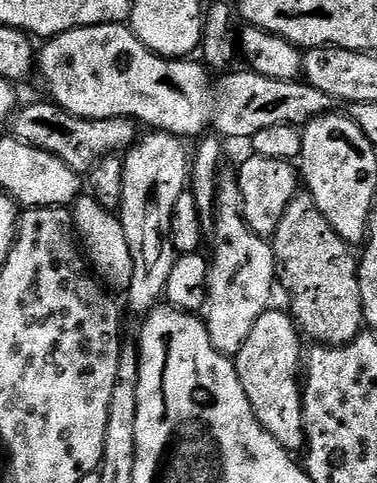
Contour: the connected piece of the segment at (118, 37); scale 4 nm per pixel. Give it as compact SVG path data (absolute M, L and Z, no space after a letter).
M100 24L76 28L70 32L61 32L58 36L44 41L45 49L40 49L35 60L36 75L41 75L45 88L49 91L48 99L58 104L72 116L84 120L102 120L128 116L146 129L170 132L172 136L206 135L208 128L214 128L218 137L229 140L252 141L259 130L270 126L291 124L304 126L310 124L316 116L328 116L334 111L335 101L331 94L315 90L315 86L306 84L304 79L280 80L267 78L252 70L245 72L226 71L217 81L213 81L210 69L204 63L193 58L166 58L157 56L150 48L143 46L133 29L125 24Z

